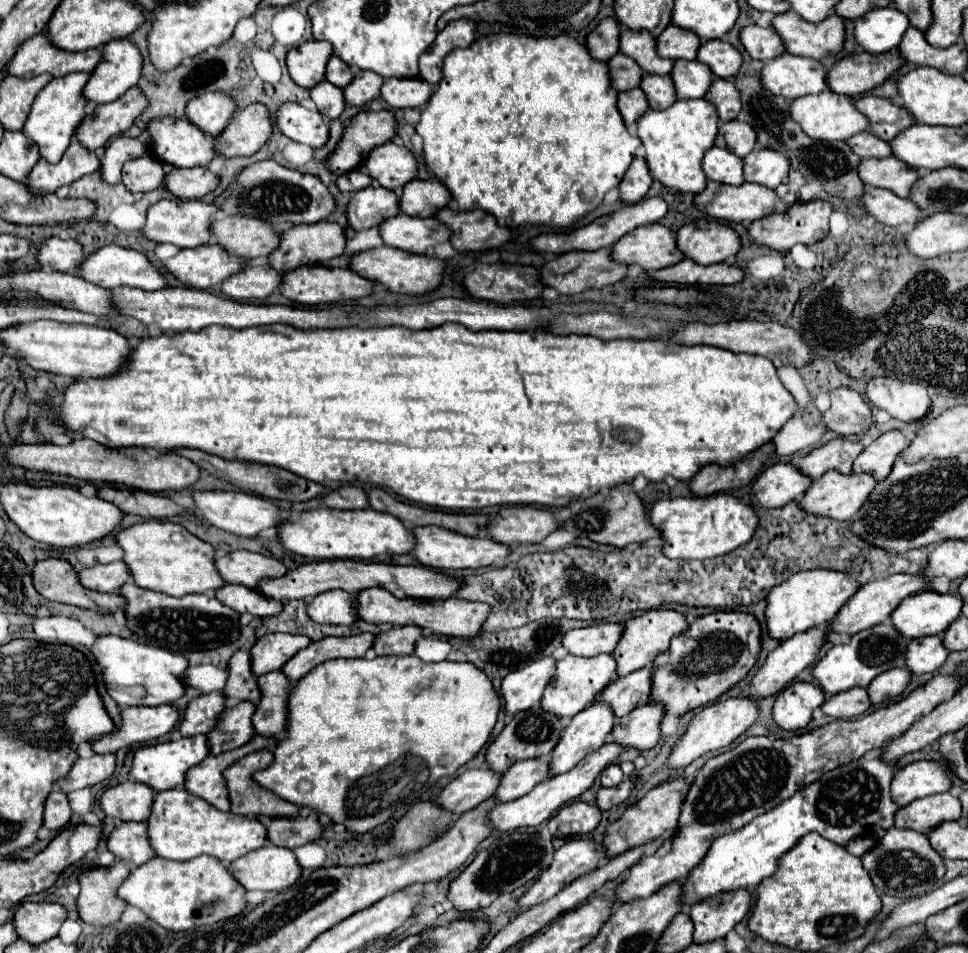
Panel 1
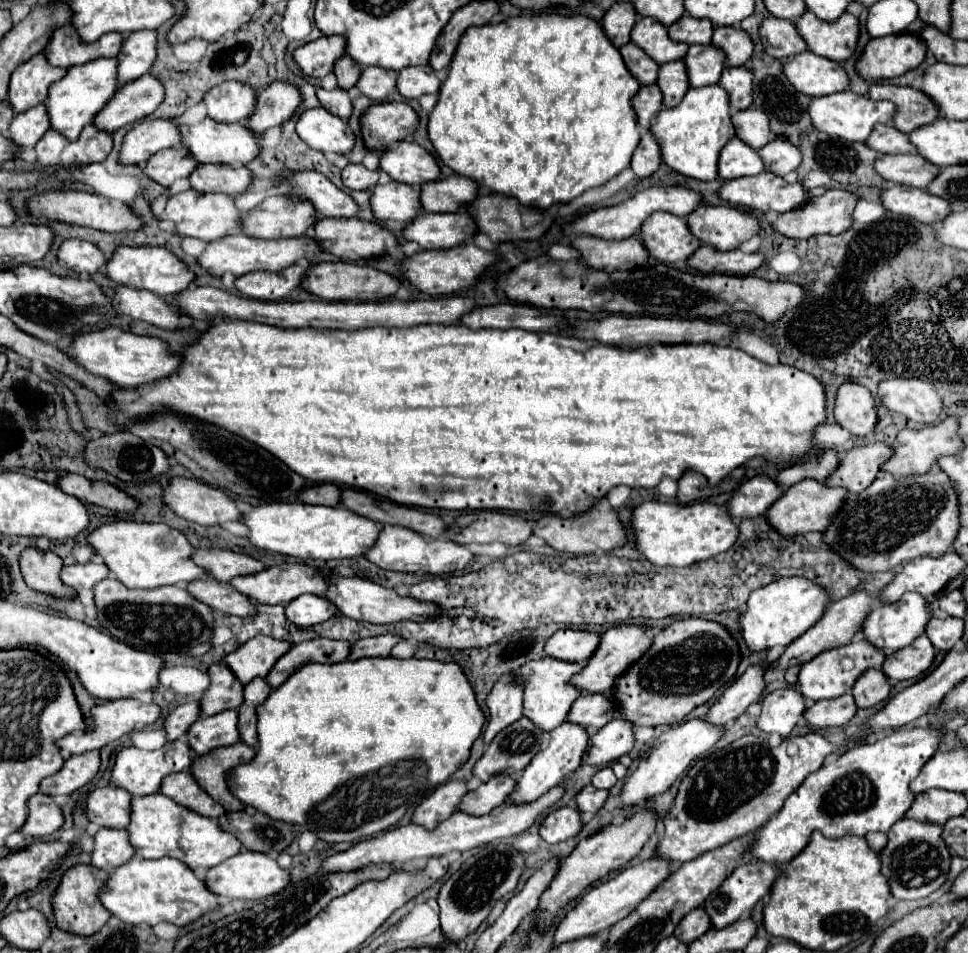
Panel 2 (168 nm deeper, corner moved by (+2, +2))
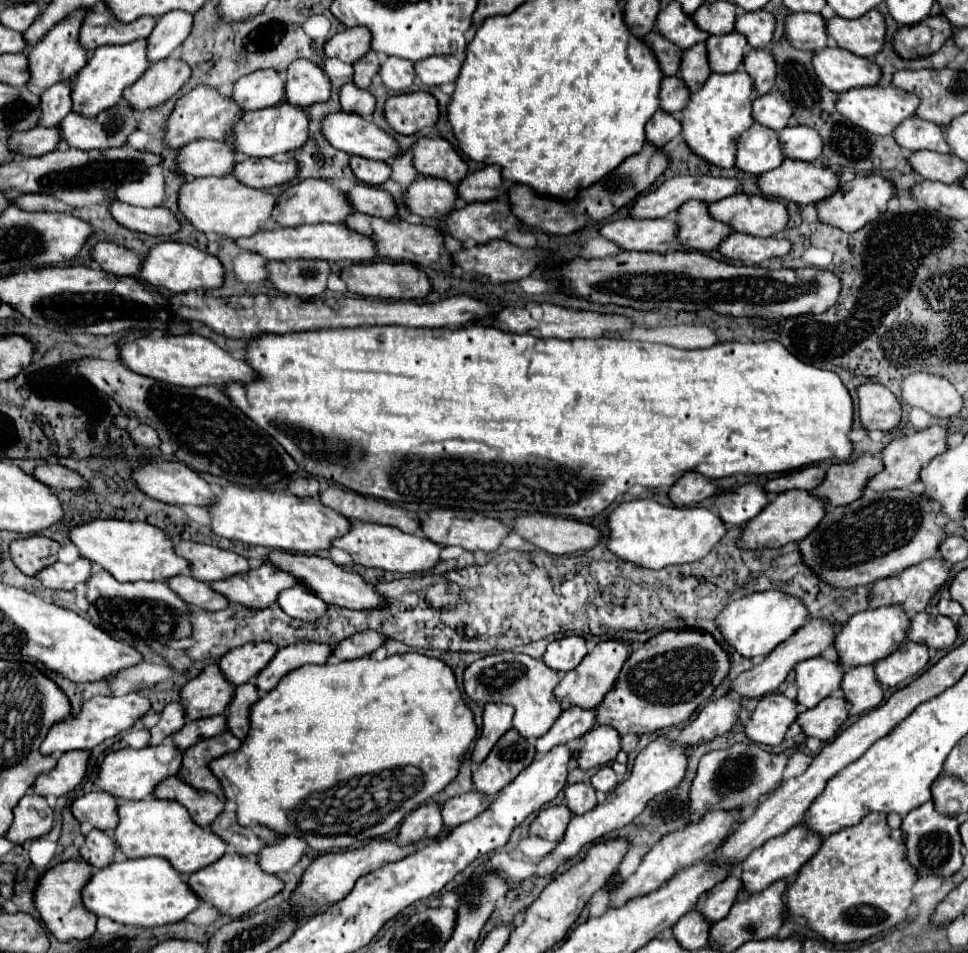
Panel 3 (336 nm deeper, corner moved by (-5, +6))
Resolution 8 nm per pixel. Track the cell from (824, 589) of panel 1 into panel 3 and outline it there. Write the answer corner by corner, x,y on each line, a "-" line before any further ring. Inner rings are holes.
768,590
730,602
722,610
722,616
716,618
716,624
724,642
730,648
734,648
744,658
758,658
770,654
780,642
788,640
808,618
810,612
798,598
778,590

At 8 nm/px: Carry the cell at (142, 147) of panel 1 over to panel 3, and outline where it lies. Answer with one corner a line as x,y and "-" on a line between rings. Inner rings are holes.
196,86
194,90
190,90
182,98
178,98
174,112
168,118
166,144
172,148
182,148
186,144
190,144
194,140
202,140
202,138
228,140
228,138
232,138
234,124
242,118
242,114
244,112
240,110
240,106
236,106
236,102
230,96
224,96
216,88
210,88
210,86

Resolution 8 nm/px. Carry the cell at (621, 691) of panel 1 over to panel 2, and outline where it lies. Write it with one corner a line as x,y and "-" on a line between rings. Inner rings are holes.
611,692
597,694
581,694
571,706
567,716
569,722
575,722
591,732
603,728
607,722
615,718
615,698

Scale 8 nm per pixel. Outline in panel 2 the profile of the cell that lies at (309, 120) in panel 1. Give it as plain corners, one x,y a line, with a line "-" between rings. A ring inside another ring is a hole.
323,108
303,110
297,118
295,130
303,142
319,152
345,154
353,148
355,136
345,120
335,118

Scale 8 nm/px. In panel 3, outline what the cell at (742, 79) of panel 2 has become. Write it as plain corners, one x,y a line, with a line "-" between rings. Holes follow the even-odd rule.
748,48
742,68
752,76
756,92
760,96
770,92
770,88
774,86
774,78
776,78
776,62
768,50

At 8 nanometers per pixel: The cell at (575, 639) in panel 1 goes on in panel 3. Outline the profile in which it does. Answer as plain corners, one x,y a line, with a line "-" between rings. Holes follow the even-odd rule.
568,636
562,640
554,640
548,644
546,654
542,656
542,662
550,666
552,670
564,674
568,670
574,670
582,658
586,656
586,642
580,636

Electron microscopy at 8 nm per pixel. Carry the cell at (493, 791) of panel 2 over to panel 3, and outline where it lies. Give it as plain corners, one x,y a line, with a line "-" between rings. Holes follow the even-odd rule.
466,792
460,796
450,798
442,806
442,820
446,828
456,828
458,824
464,824
478,814
482,814
488,808
488,798
480,792

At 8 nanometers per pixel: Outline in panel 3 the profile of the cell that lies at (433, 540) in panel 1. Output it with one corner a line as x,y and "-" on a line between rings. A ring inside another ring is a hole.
352,522
350,530
342,538
334,538
332,548
346,550
352,556
354,564
400,574
426,572
434,568
440,562
440,552
444,550
444,546
434,544
428,538
422,538
420,534
406,534
392,526
380,526
370,522

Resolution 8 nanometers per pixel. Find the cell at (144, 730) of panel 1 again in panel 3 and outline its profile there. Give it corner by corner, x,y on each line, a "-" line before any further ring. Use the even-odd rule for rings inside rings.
136,692
134,694
128,694
128,696
122,696
122,698
94,696
94,698
90,698
90,700
86,700
82,704
82,710
78,714
68,716
62,722
54,724
50,728
50,732
48,732
48,736
44,738
40,750
42,750
42,754
54,756
54,758
58,758
60,754
68,752
68,750
92,750
94,746
98,746
106,738
112,738
118,732
128,730
148,710
150,710
148,698
144,698
144,696
136,694

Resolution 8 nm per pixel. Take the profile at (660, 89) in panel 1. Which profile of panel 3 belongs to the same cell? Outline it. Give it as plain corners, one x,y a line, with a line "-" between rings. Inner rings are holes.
704,42
688,48
682,54
680,78
686,82
686,86
690,88
690,92
700,90
710,74
712,74
712,70
710,70
708,58
706,58
706,44

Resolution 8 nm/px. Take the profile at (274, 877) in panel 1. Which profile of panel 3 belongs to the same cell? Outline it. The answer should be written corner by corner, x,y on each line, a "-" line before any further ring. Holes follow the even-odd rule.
224,854
218,862
214,862
212,866
206,866
206,870
198,870
190,874
188,886
200,900
212,904
218,912
234,918
250,912
260,902
278,894
284,888
284,882
272,874
262,872
254,860
250,862
238,854

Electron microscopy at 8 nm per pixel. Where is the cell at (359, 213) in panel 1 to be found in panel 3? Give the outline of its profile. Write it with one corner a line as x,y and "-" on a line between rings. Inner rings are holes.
424,176
406,188
404,202
412,214
422,218
442,218
456,208
456,186
446,180

